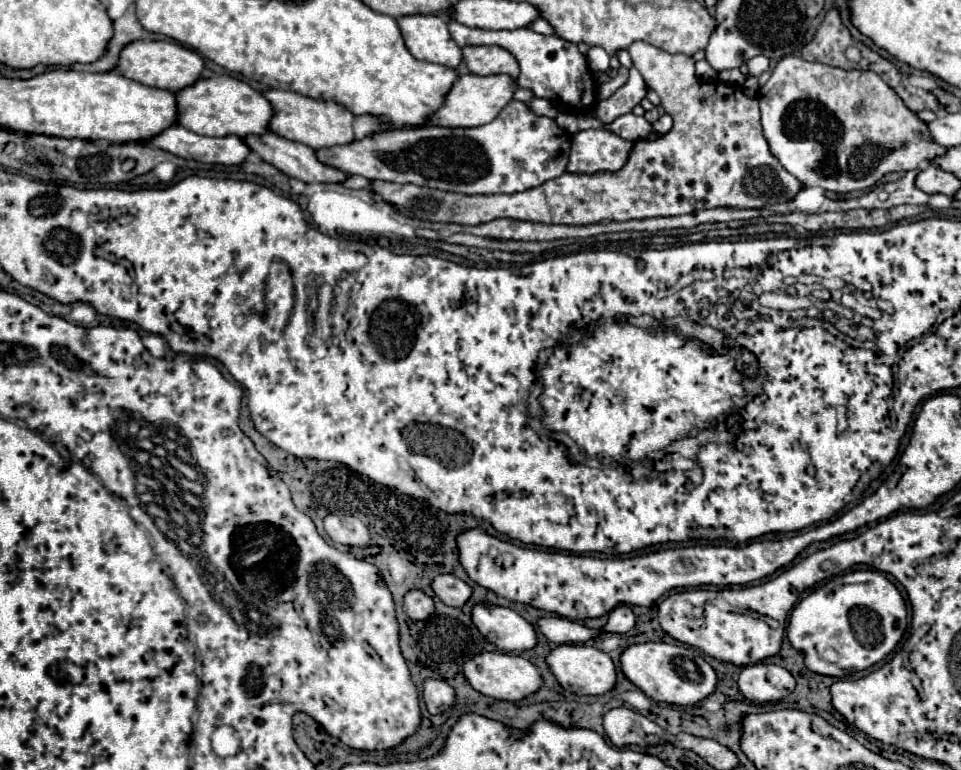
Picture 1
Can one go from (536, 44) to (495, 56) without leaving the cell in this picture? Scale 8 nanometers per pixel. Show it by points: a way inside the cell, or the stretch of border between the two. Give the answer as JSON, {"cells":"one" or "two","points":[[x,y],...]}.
{"cells":"two","points":[[462,48],[467,46],[494,45],[503,47],[514,55],[516,61],[518,61],[520,74],[516,81]]}

